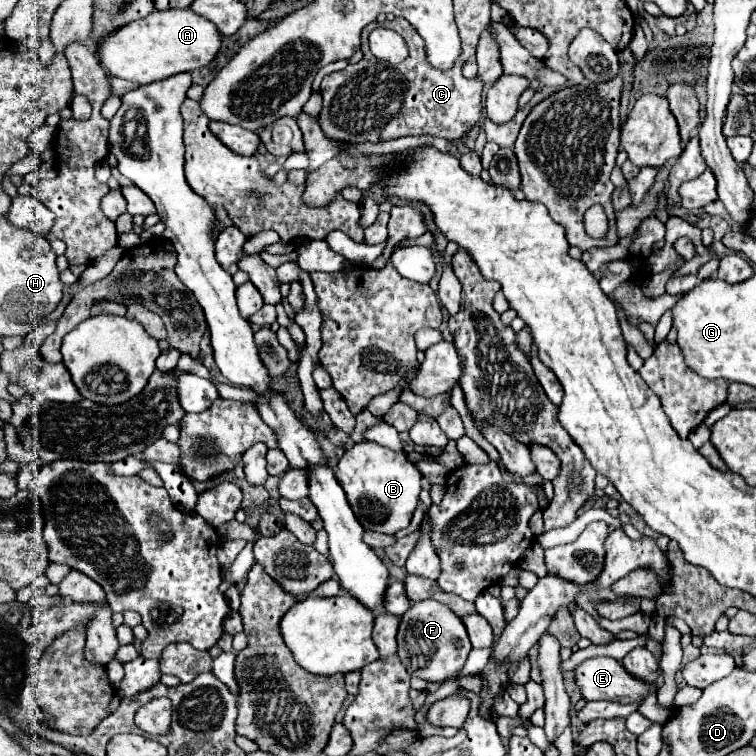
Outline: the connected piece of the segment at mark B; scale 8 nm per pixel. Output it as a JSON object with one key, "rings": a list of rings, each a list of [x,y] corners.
{"rings":[[[360,442],[344,452],[334,474],[344,488],[356,518],[366,530],[396,534],[410,524],[422,488],[422,474],[416,464],[406,460],[404,452],[394,452],[376,442]]]}

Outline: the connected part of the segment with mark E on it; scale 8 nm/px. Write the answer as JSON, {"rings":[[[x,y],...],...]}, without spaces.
{"rings":[[[590,658],[576,668],[576,682],[584,700],[608,700],[608,702],[644,702],[650,692],[656,690],[652,682],[640,682],[632,678],[624,666],[614,658]]]}

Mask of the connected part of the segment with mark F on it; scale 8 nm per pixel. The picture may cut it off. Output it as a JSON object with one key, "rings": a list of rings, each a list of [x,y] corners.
{"rings":[[[422,600],[412,604],[400,620],[398,658],[412,676],[418,676],[426,682],[444,682],[448,678],[454,678],[464,668],[470,650],[472,644],[468,642],[468,632],[464,630],[462,620],[452,614],[448,606],[436,600]]]}

